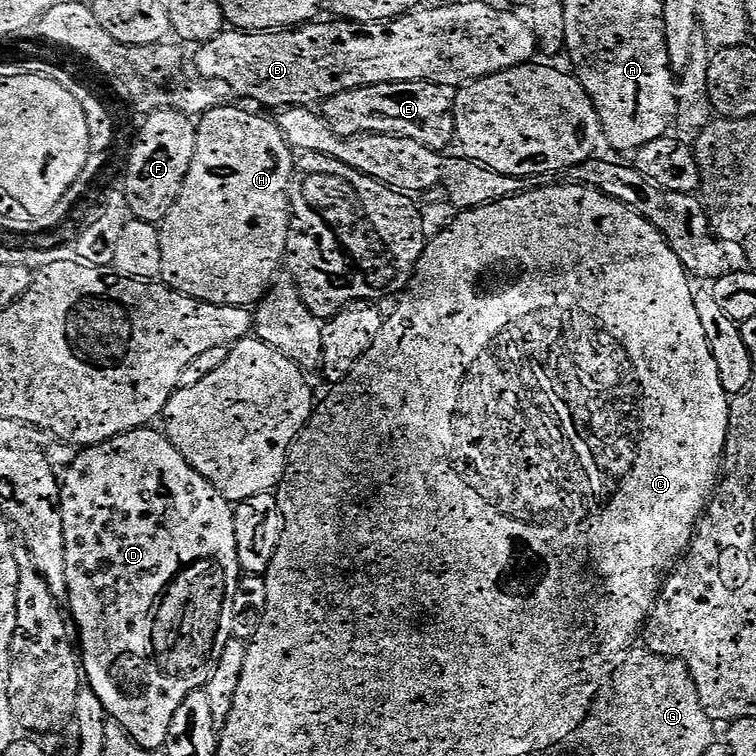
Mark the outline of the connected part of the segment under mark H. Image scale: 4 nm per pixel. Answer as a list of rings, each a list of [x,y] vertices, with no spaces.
[[[225,106],[214,108],[199,117],[196,124],[196,145],[192,161],[188,167],[188,173],[184,179],[182,190],[166,218],[159,225],[160,249],[162,250],[162,262],[160,263],[159,279],[168,288],[173,288],[175,292],[186,294],[195,300],[210,302],[218,306],[238,306],[239,308],[251,309],[260,303],[264,293],[267,292],[269,284],[273,283],[277,275],[276,267],[281,267],[284,260],[284,247],[288,241],[288,222],[290,219],[290,205],[288,203],[288,185],[292,183],[292,165],[294,163],[293,149],[289,148],[287,140],[280,133],[275,119],[267,120],[264,116],[255,116],[252,112],[247,112],[244,108],[232,108]]]

